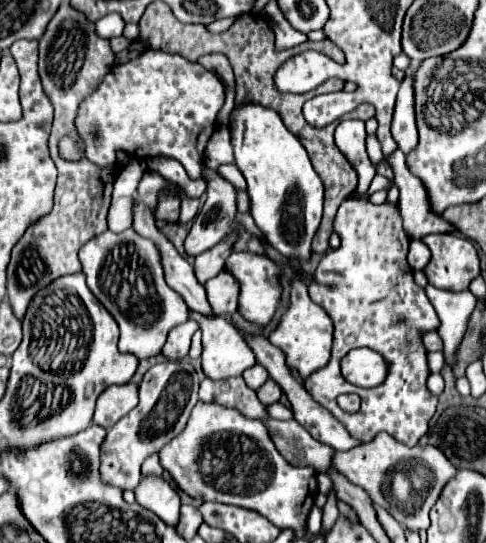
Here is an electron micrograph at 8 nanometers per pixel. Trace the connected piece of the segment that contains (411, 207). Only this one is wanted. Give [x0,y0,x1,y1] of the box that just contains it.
[386,150,458,238]

